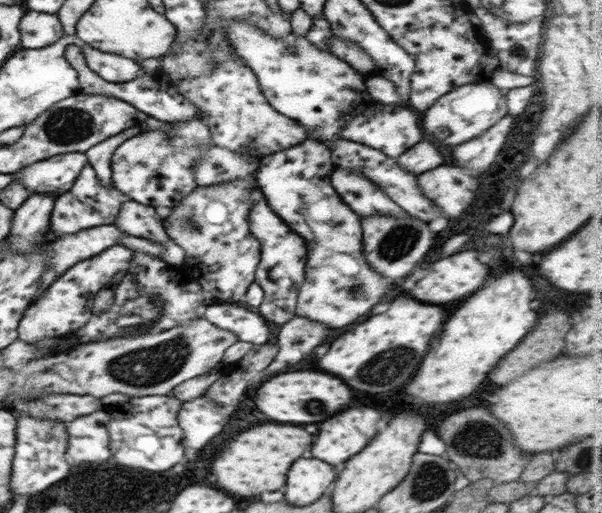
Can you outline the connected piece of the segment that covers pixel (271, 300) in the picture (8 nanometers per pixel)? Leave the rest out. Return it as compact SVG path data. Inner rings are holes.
M253 195L253 197L256 200L253 201L251 213L249 213L249 229L259 240L261 248L255 281L264 291L264 300L256 311L269 322L285 323L297 316L295 313L297 295L299 295L299 289L307 275L305 271L308 260L306 241L298 233L293 232L290 227L287 227L286 222L279 219L274 211L271 211L271 207L265 203L265 199L259 199L257 195Z

